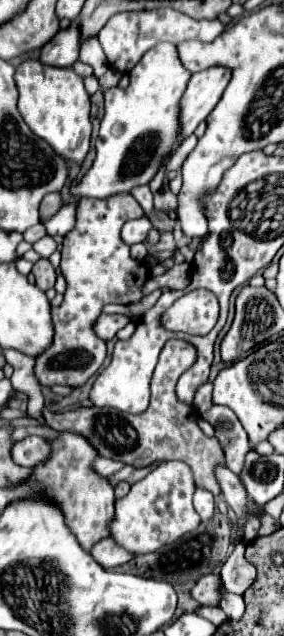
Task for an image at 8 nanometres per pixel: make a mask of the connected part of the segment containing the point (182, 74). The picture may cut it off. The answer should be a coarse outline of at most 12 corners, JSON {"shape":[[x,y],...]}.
{"shape":[[151,48],[103,90],[97,158],[78,198],[149,184],[181,140],[191,72]]}

